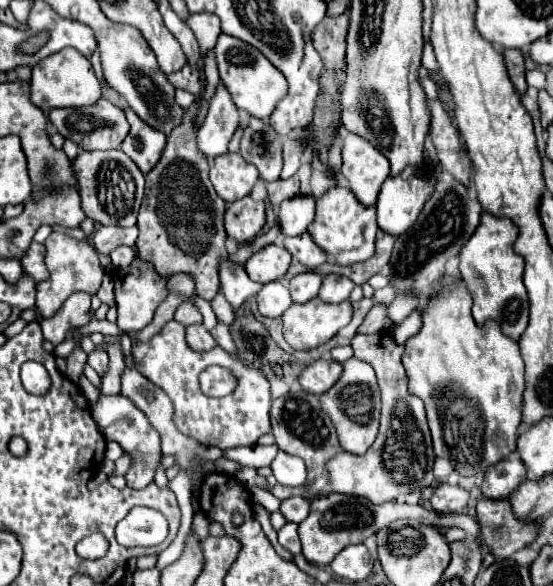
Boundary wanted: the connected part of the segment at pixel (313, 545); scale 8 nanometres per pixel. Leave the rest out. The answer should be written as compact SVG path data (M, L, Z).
M328 494L328 496L312 500L310 514L298 528L300 542L302 542L302 554L310 564L328 566L342 548L364 542L368 536L376 534L380 528L386 528L390 522L398 518L414 518L418 522L432 524L432 526L458 526L466 530L470 536L474 538L478 536L478 528L476 528L478 524L474 522L474 516L468 516L468 514L440 516L440 514L424 510L422 506L410 506L410 504L398 504L398 502L384 502L376 506L366 498L354 498L346 494Z

